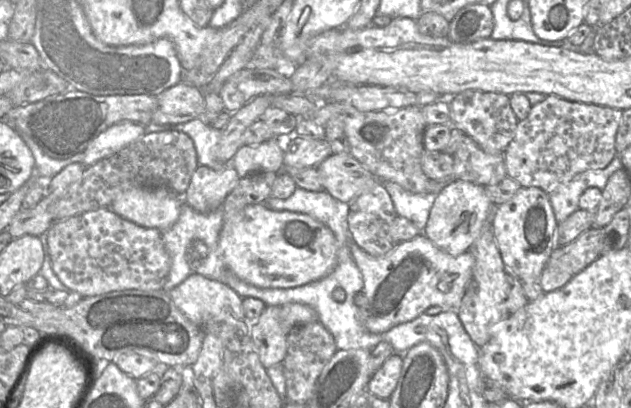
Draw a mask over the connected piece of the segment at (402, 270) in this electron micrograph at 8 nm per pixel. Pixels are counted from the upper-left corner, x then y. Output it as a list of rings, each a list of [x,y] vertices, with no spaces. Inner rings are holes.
[[[423,234],[398,242],[382,256],[371,256],[354,241],[351,255],[361,271],[366,303],[359,307],[360,321],[371,333],[382,333],[417,318],[431,306],[457,309],[472,279],[475,258],[470,251],[453,256],[438,248]]]

